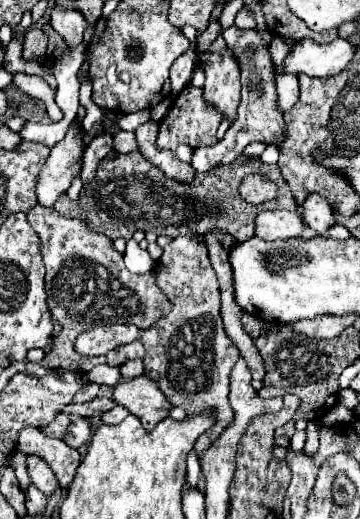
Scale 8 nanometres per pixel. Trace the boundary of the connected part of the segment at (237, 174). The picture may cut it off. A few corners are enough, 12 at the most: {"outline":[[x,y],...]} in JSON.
{"outline":[[111,150],[73,204],[107,238],[221,228],[237,242],[261,206],[239,196],[259,158],[179,184],[139,150]]}

